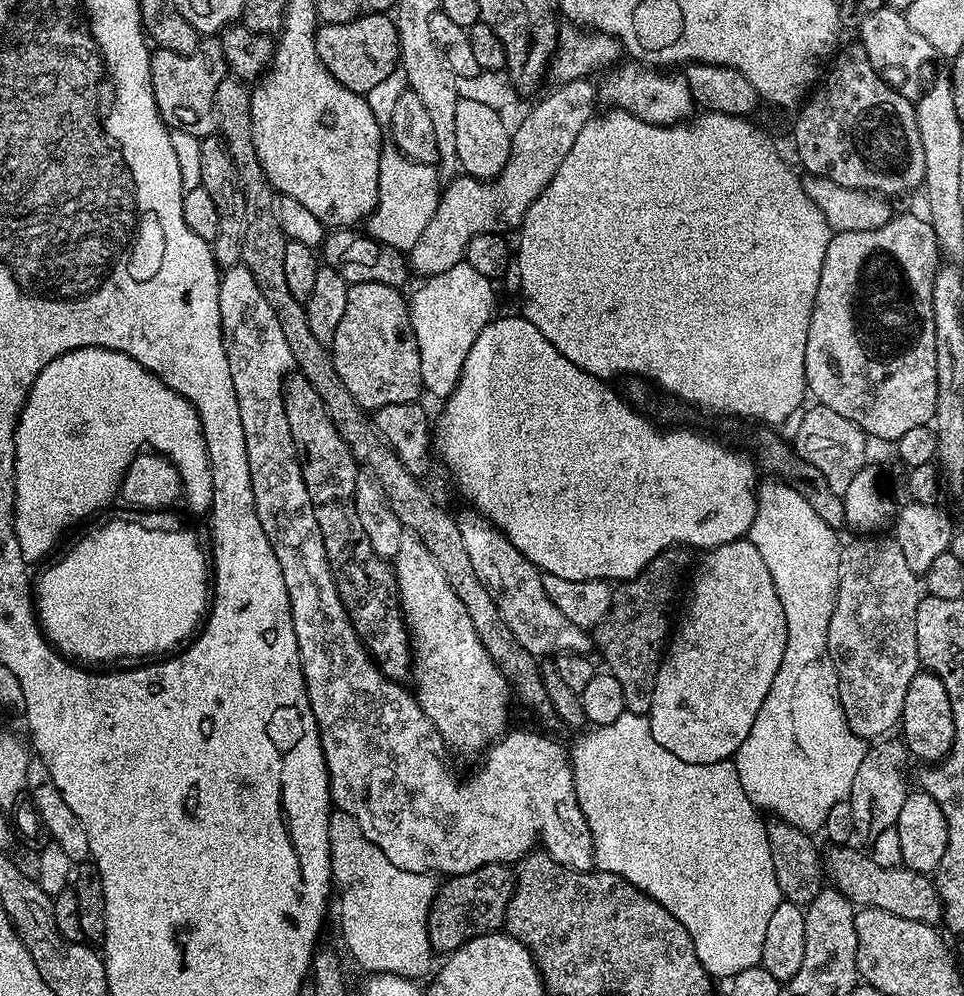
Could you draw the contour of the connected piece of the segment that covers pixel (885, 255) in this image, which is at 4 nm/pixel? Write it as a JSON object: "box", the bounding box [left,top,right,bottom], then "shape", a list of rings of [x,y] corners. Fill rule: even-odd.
{"box":[806,215,940,442],"shape":[[[895,215],[882,227],[870,231],[844,231],[833,235],[828,243],[826,258],[823,259],[822,275],[815,295],[814,310],[811,312],[810,328],[806,338],[806,382],[808,392],[816,395],[819,403],[837,411],[842,418],[850,418],[869,437],[898,442],[907,431],[927,425],[933,416],[937,402],[937,362],[935,361],[935,335],[933,314],[933,278],[940,265],[940,251],[933,226],[920,215]]]}

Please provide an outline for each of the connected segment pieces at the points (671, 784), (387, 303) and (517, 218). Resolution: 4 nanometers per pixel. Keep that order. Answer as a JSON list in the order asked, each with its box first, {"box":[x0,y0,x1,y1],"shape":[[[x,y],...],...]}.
[{"box":[570,711,783,979],"shape":[[[625,711],[618,722],[601,724],[591,729],[585,740],[576,744],[576,749],[571,749],[570,763],[572,765],[572,780],[576,784],[576,800],[580,803],[582,814],[592,831],[594,854],[596,855],[595,867],[602,872],[618,874],[626,878],[636,888],[643,890],[647,896],[653,896],[661,906],[675,914],[686,927],[692,937],[695,953],[702,962],[702,966],[713,978],[731,979],[742,970],[757,967],[762,956],[762,943],[766,938],[767,923],[783,900],[780,886],[774,874],[774,863],[770,856],[770,842],[767,841],[768,824],[765,817],[750,802],[748,792],[742,786],[740,771],[736,769],[732,760],[710,762],[709,764],[691,764],[682,762],[670,750],[658,746],[654,742],[654,734],[650,730],[647,716],[639,716],[633,712]]]},{"box":[330,282,424,410],"shape":[[[382,282],[349,284],[346,310],[338,322],[338,334],[330,345],[338,378],[366,410],[391,403],[419,401],[424,383],[418,358],[418,338],[414,334],[412,313],[405,293]]]},{"box":[406,78,598,278],"shape":[[[585,78],[560,84],[541,104],[534,105],[514,128],[510,158],[493,179],[478,180],[475,176],[460,174],[449,183],[453,183],[449,188],[447,185],[443,189],[436,213],[406,256],[415,275],[417,272],[420,278],[427,278],[461,263],[470,238],[478,234],[521,227],[538,194],[542,194],[550,178],[558,174],[558,166],[562,166],[562,158],[570,154],[570,146],[574,146],[574,138],[578,138],[582,126],[597,115],[598,88],[592,82]]]}]

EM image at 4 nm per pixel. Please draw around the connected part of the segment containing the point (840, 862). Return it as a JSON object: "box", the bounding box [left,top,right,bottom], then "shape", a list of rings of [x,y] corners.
{"box":[822,848,944,926],"shape":[[[832,848],[828,856],[826,852],[822,863],[831,887],[851,900],[853,905],[860,908],[890,910],[890,914],[898,914],[898,918],[910,918],[923,924],[936,926],[941,923],[944,907],[931,875],[915,872],[903,866],[883,868],[872,860],[867,851],[855,852],[852,848]]]}

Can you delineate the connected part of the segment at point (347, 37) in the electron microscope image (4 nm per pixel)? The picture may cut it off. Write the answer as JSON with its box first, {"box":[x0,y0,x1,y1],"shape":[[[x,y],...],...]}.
{"box":[316,12,400,94],"shape":[[[368,12],[354,17],[350,22],[338,24],[321,23],[316,30],[316,49],[318,58],[328,67],[328,73],[346,90],[366,94],[378,86],[378,82],[386,82],[390,74],[397,71],[400,61],[400,39],[395,19],[383,12]]]}

